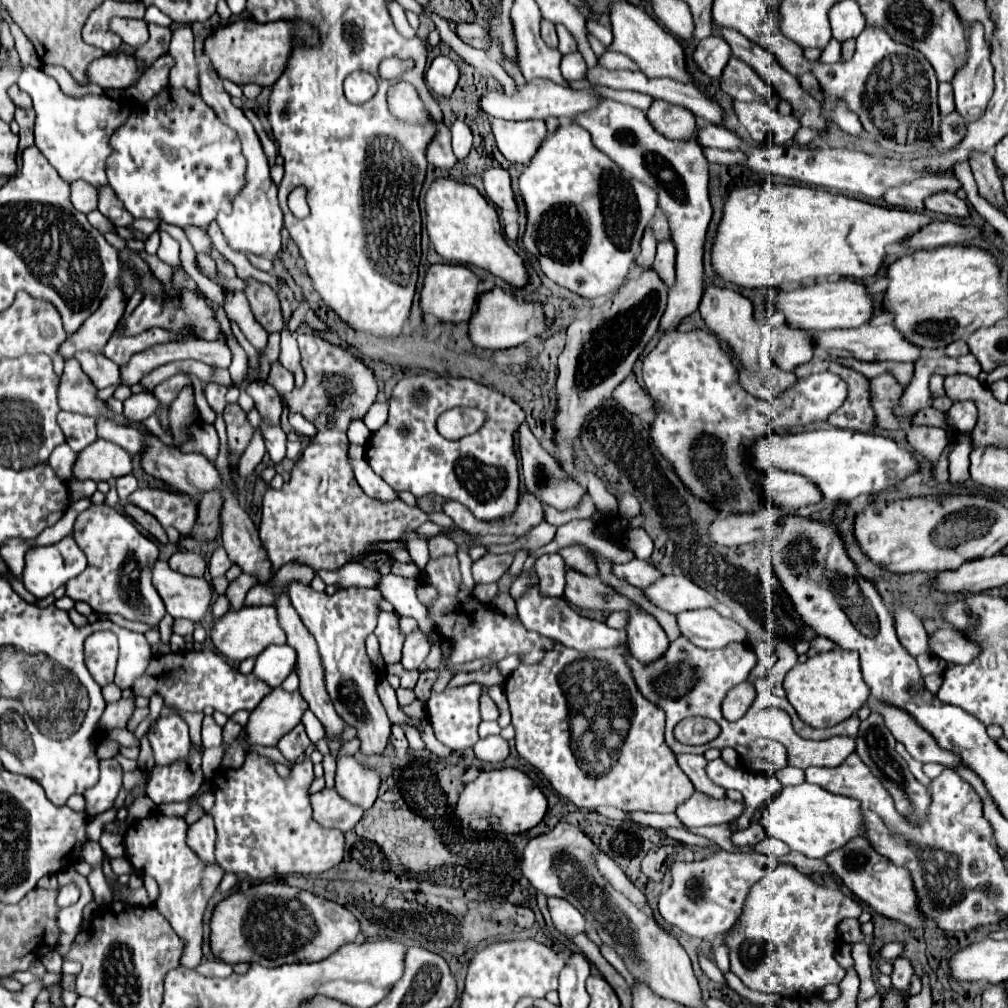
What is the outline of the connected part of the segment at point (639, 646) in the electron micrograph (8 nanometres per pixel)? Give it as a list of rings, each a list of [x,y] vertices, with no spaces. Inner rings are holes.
[[[630,610],[630,622],[626,626],[628,646],[640,664],[652,664],[668,650],[668,638],[658,620],[648,612]]]

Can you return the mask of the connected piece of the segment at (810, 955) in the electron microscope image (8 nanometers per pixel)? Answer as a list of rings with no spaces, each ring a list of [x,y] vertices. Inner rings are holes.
[[[778,864],[760,882],[756,882],[754,888],[750,888],[738,922],[724,938],[724,944],[730,950],[730,970],[752,990],[780,994],[794,1000],[812,998],[822,986],[838,984],[846,976],[834,958],[838,946],[838,922],[844,918],[858,918],[860,914],[862,906],[854,898],[844,896],[836,888],[826,888],[812,882],[792,864]]]

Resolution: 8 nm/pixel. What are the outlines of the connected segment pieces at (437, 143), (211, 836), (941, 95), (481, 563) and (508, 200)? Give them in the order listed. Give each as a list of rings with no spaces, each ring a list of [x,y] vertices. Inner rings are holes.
[[[438,124],[438,134],[436,138],[430,142],[430,148],[426,152],[428,156],[428,162],[436,168],[452,168],[456,164],[456,156],[452,152],[452,146],[450,146],[450,130],[446,128],[446,124]]]
[[[204,812],[198,822],[188,826],[186,842],[206,864],[216,864],[216,860],[214,860],[214,840],[216,840],[214,820],[208,812]]]
[[[940,84],[940,88],[938,88],[938,106],[940,106],[940,116],[946,116],[946,114],[954,112],[952,84]]]
[[[486,554],[484,558],[476,560],[472,564],[472,572],[474,572],[476,584],[498,582],[500,576],[510,568],[512,560],[514,560],[512,554]]]
[[[492,168],[486,170],[484,176],[484,188],[488,198],[498,206],[498,208],[508,208],[508,210],[518,210],[514,192],[512,192],[512,182],[510,182],[510,174],[502,168]]]

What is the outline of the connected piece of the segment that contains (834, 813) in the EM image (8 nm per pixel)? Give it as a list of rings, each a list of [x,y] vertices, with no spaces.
[[[806,782],[798,786],[786,786],[774,800],[768,802],[760,816],[760,824],[768,836],[786,842],[792,850],[808,858],[824,858],[826,852],[842,848],[848,840],[862,836],[860,822],[862,814],[856,800],[830,794],[824,788]]]

